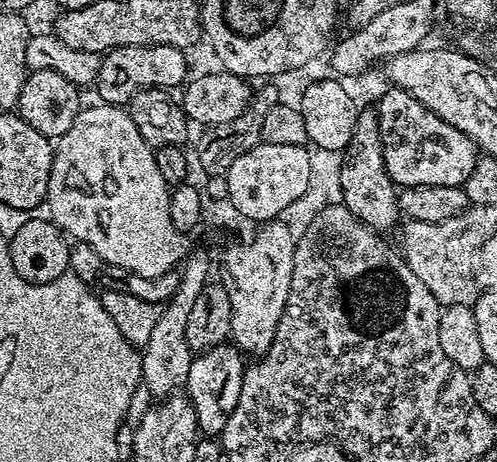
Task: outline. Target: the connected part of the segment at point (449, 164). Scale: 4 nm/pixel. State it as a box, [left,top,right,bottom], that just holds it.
[379,86,481,187]

